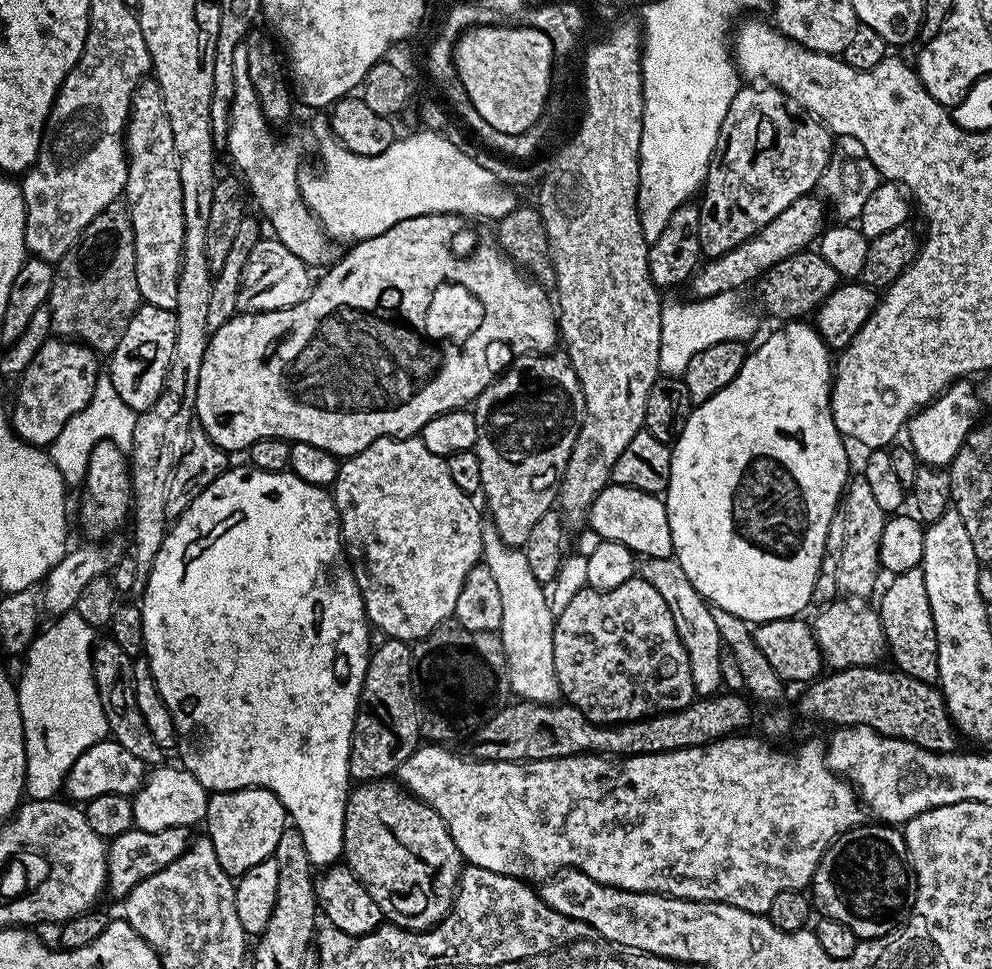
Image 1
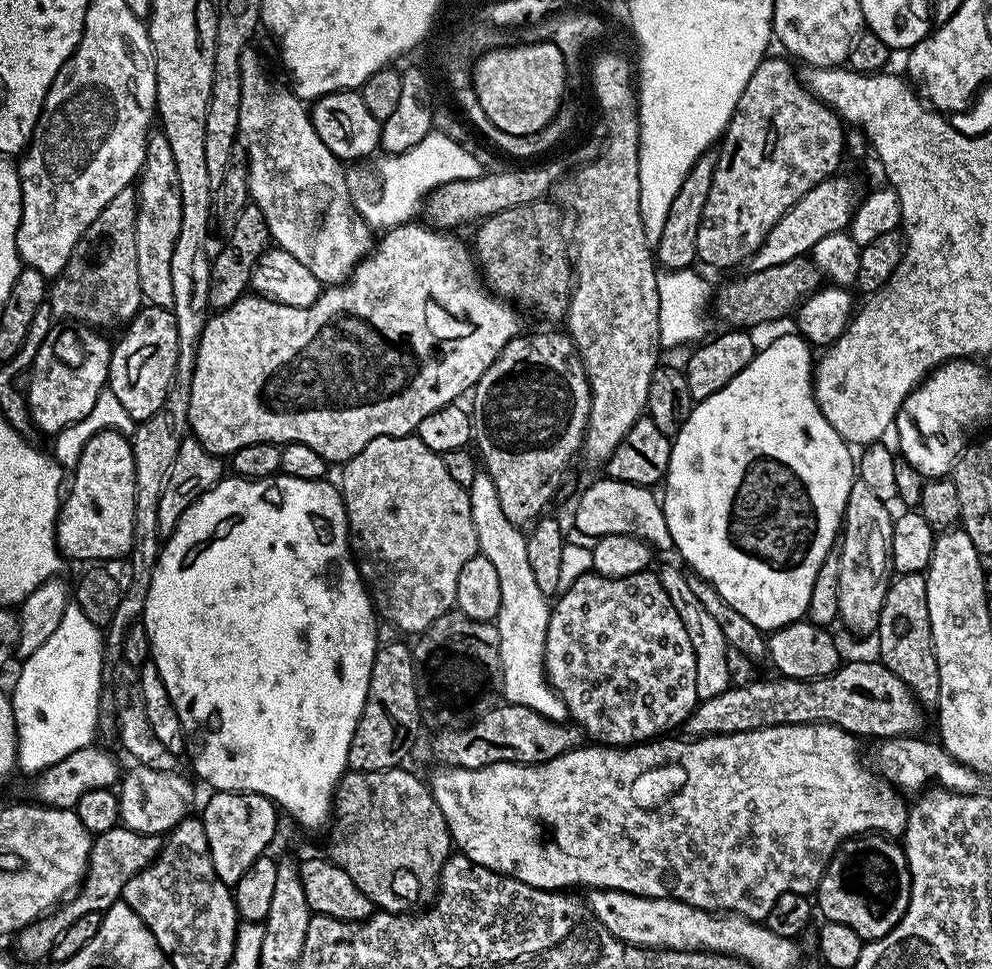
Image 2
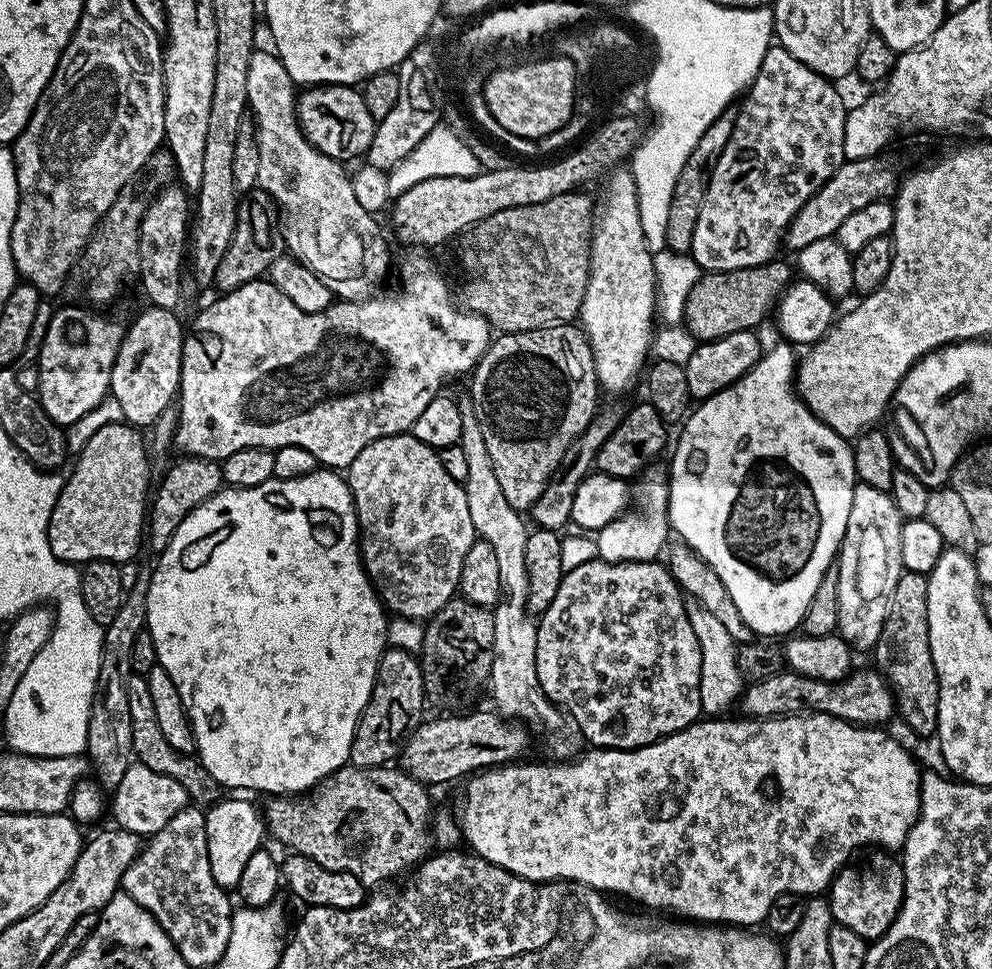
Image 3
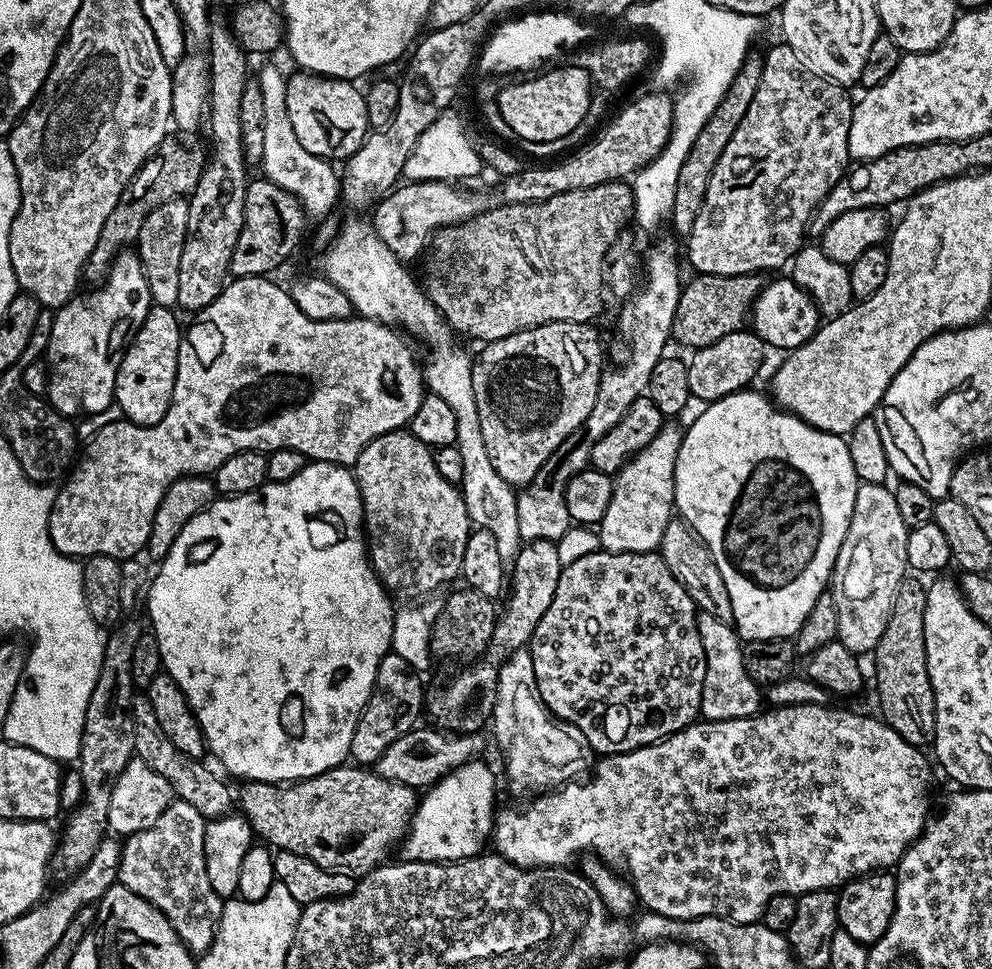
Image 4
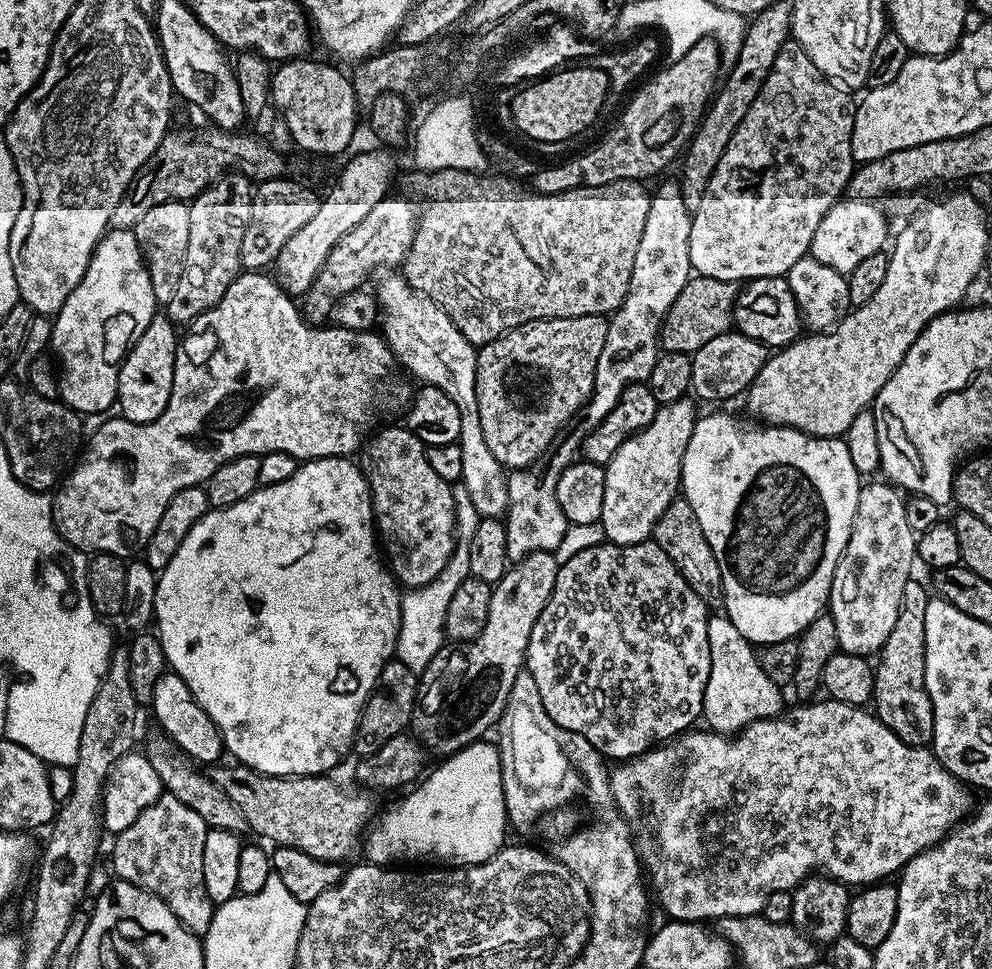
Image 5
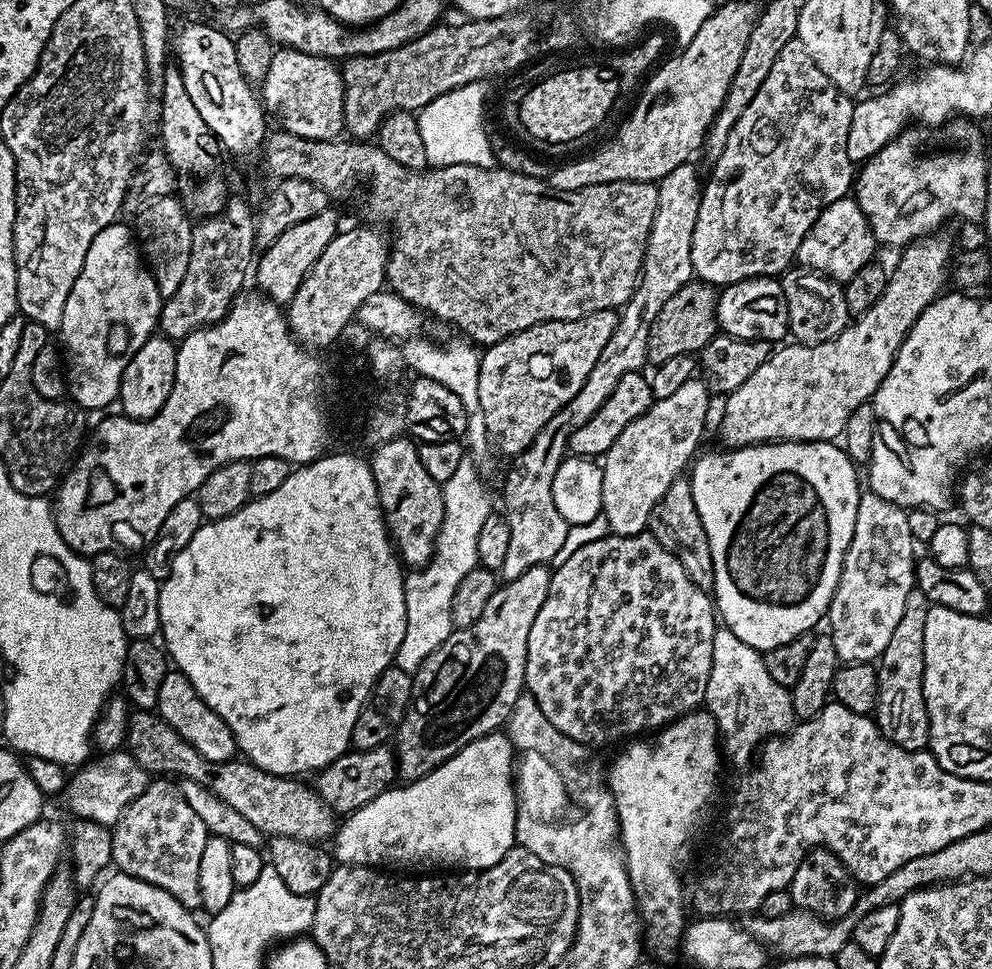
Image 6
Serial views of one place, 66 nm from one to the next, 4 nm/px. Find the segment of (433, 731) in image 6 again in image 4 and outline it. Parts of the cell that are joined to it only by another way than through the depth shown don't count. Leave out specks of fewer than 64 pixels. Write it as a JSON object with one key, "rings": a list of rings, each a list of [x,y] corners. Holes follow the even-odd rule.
{"rings":[[[530,540],[521,543],[520,553],[510,566],[510,591],[507,593],[508,605],[503,605],[499,613],[489,658],[480,658],[469,663],[436,697],[431,697],[427,705],[427,715],[432,715],[437,725],[444,730],[457,732],[480,732],[491,721],[492,711],[496,705],[498,694],[498,678],[500,669],[497,662],[503,661],[507,650],[520,650],[531,641],[538,622],[542,622],[542,614],[550,610],[550,602],[554,602],[554,590],[558,590],[558,578],[562,574],[564,564],[558,562],[558,546],[554,540]]]}

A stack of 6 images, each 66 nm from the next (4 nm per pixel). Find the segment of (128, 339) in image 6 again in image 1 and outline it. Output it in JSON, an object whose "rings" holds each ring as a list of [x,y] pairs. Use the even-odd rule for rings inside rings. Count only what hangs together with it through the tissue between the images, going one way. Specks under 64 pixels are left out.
{"rings":[[[49,338],[34,354],[30,366],[20,373],[20,385],[14,389],[16,405],[10,408],[10,427],[27,444],[51,446],[62,434],[62,426],[90,402],[97,376],[101,375],[97,353],[85,344],[63,338]]]}

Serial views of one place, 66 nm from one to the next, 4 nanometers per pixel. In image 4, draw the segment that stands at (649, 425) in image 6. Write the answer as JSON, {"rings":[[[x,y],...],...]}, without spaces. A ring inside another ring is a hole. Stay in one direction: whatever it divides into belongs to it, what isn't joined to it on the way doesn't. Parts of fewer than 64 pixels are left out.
{"rings":[[[666,422],[658,430],[658,434],[654,438],[654,442],[650,442],[645,446],[642,451],[629,460],[626,466],[622,466],[620,472],[615,473],[612,482],[612,497],[610,498],[610,506],[606,506],[606,514],[602,514],[598,525],[598,531],[600,533],[600,547],[605,552],[654,552],[659,549],[660,543],[662,542],[663,530],[667,524],[674,519],[674,505],[676,502],[676,495],[674,494],[674,466],[676,465],[676,459],[678,458],[678,450],[680,449],[680,443],[684,437],[681,425],[676,425],[676,422]]]}

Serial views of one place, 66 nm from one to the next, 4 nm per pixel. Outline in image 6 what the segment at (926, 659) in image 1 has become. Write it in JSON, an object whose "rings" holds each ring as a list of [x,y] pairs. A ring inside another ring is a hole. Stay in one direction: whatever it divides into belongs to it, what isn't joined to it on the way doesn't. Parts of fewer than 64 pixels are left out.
{"rings":[[[913,587],[910,594],[906,594],[906,610],[902,610],[902,619],[891,636],[886,650],[880,655],[878,661],[878,671],[880,674],[880,689],[878,690],[878,702],[874,719],[877,726],[887,740],[894,746],[898,746],[907,752],[923,752],[928,748],[930,738],[930,722],[928,721],[928,711],[926,710],[926,698],[922,690],[924,681],[924,647],[926,646],[926,614],[929,610],[928,599],[922,590]]]}

